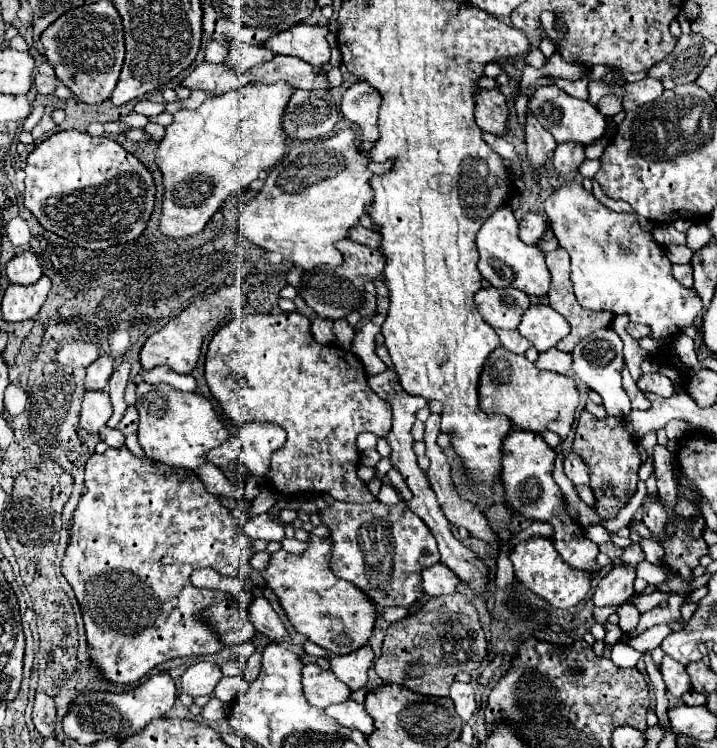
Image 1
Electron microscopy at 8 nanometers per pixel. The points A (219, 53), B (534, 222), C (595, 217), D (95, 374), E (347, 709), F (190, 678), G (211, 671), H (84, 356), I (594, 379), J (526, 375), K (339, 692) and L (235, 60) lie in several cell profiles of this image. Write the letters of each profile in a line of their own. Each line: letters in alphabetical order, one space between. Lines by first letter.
A
B
C
D
E
F G
H
I
J
K
L

